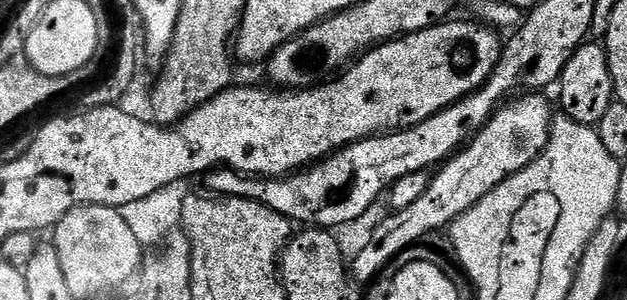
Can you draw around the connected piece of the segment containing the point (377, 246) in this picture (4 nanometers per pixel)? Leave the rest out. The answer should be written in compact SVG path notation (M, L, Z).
M538 92L506 101L493 114L492 120L473 135L468 145L458 150L430 177L429 187L423 196L419 196L419 200L415 200L415 204L407 204L407 208L402 210L393 210L375 228L367 248L351 259L352 277L354 274L362 284L372 282L398 254L418 245L428 234L433 234L444 226L445 229L452 227L455 219L479 204L479 200L503 184L503 180L515 176L515 172L533 163L547 148L549 132L553 129L555 110L549 107L545 97L544 93Z

